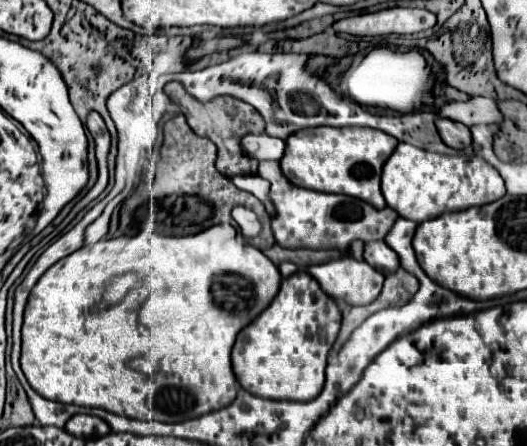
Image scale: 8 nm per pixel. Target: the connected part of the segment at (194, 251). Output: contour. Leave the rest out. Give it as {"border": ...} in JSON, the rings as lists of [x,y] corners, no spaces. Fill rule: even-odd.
{"border":[[[216,224],[216,226],[212,226],[212,228],[208,228],[208,230],[204,230],[204,232],[198,232],[198,234],[192,234],[192,235],[186,235],[186,236],[169,236],[169,235],[162,235],[162,234],[136,234],[136,235],[134,235],[134,236],[127,236],[127,235],[121,235],[121,236],[118,236],[118,238],[108,238],[108,240],[100,240],[100,242],[96,242],[96,244],[88,244],[88,246],[82,246],[82,248],[80,248],[80,250],[76,250],[76,252],[74,252],[74,254],[72,254],[72,256],[66,256],[66,258],[62,258],[62,260],[60,260],[60,262],[56,262],[56,264],[54,264],[54,266],[50,266],[50,268],[48,268],[48,272],[44,272],[44,276],[42,276],[42,278],[40,278],[40,280],[38,280],[38,284],[36,284],[36,286],[34,286],[34,288],[32,288],[32,294],[30,294],[30,298],[28,298],[28,306],[26,306],[26,312],[24,312],[24,326],[22,326],[22,358],[20,358],[20,364],[22,364],[22,372],[24,372],[24,374],[26,374],[26,378],[28,378],[28,382],[30,382],[30,386],[32,386],[32,388],[34,388],[34,390],[36,390],[36,392],[40,392],[40,394],[42,394],[42,396],[44,396],[44,398],[48,398],[48,400],[54,400],[54,402],[62,402],[62,404],[78,404],[78,406],[90,406],[90,408],[104,408],[104,410],[108,410],[108,412],[114,412],[114,414],[120,414],[120,416],[126,416],[126,418],[136,418],[136,420],[158,420],[158,422],[184,422],[184,420],[188,420],[188,418],[198,418],[198,416],[202,416],[202,414],[208,414],[208,412],[212,412],[212,410],[220,410],[220,408],[224,408],[224,406],[228,406],[228,404],[230,404],[230,402],[232,402],[232,400],[234,400],[234,398],[236,398],[236,392],[238,392],[238,390],[236,390],[236,378],[234,378],[234,372],[232,372],[232,366],[230,366],[230,350],[232,350],[232,344],[234,344],[234,340],[236,340],[236,336],[238,336],[238,332],[240,332],[240,330],[242,330],[242,328],[244,328],[244,326],[248,326],[248,324],[250,324],[250,322],[252,322],[252,320],[254,320],[254,318],[256,318],[256,316],[258,316],[258,314],[260,314],[260,312],[262,312],[262,310],[264,310],[264,308],[266,308],[266,306],[268,306],[268,304],[270,304],[270,302],[272,302],[272,298],[274,298],[274,296],[276,296],[276,294],[278,294],[278,290],[280,290],[280,282],[282,282],[282,276],[280,276],[280,272],[278,272],[278,268],[276,268],[276,266],[274,266],[274,264],[272,264],[272,260],[268,260],[268,258],[266,258],[266,256],[264,256],[264,254],[262,254],[262,252],[260,252],[260,250],[258,250],[258,248],[254,248],[254,246],[252,246],[252,244],[248,244],[248,242],[246,242],[246,240],[244,240],[244,238],[242,238],[242,236],[238,236],[238,232],[236,232],[236,230],[234,230],[234,226],[230,226],[230,224]],[[102,294],[104,294],[104,304],[114,304],[114,302],[118,302],[118,300],[120,300],[120,298],[122,298],[122,296],[124,296],[124,294],[126,294],[126,296],[124,296],[124,298],[122,298],[122,300],[120,300],[120,304],[116,304],[116,306],[112,306],[112,308],[102,308],[102,310],[98,310],[98,306],[100,306],[100,302],[102,302]],[[160,314],[164,314],[164,322],[160,322],[160,334],[150,334],[150,332],[152,332],[152,322],[156,322],[156,318],[160,318]]]}

